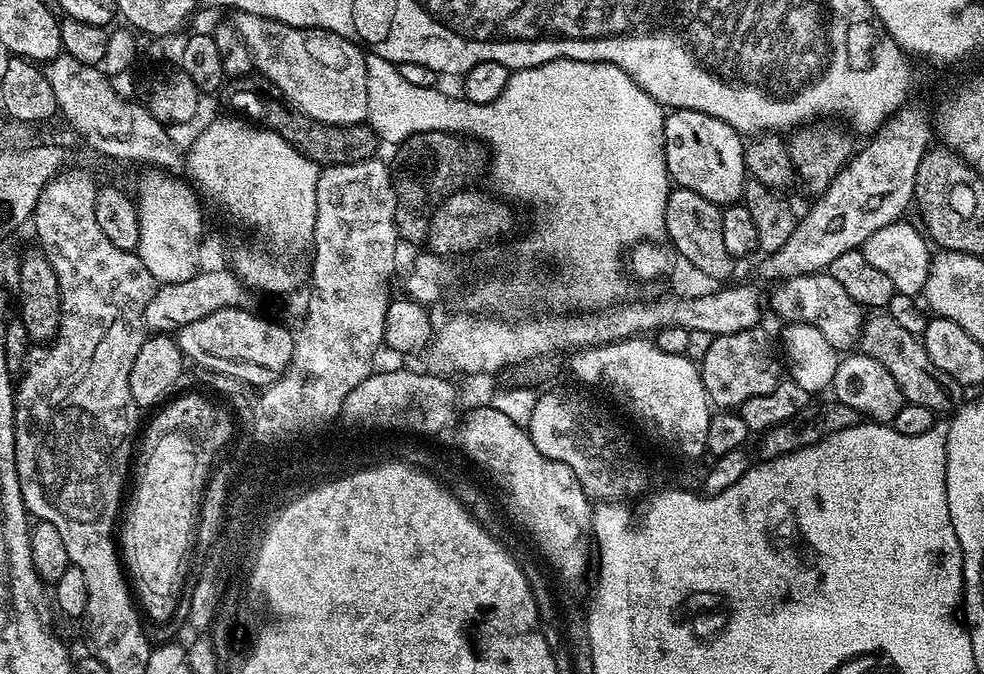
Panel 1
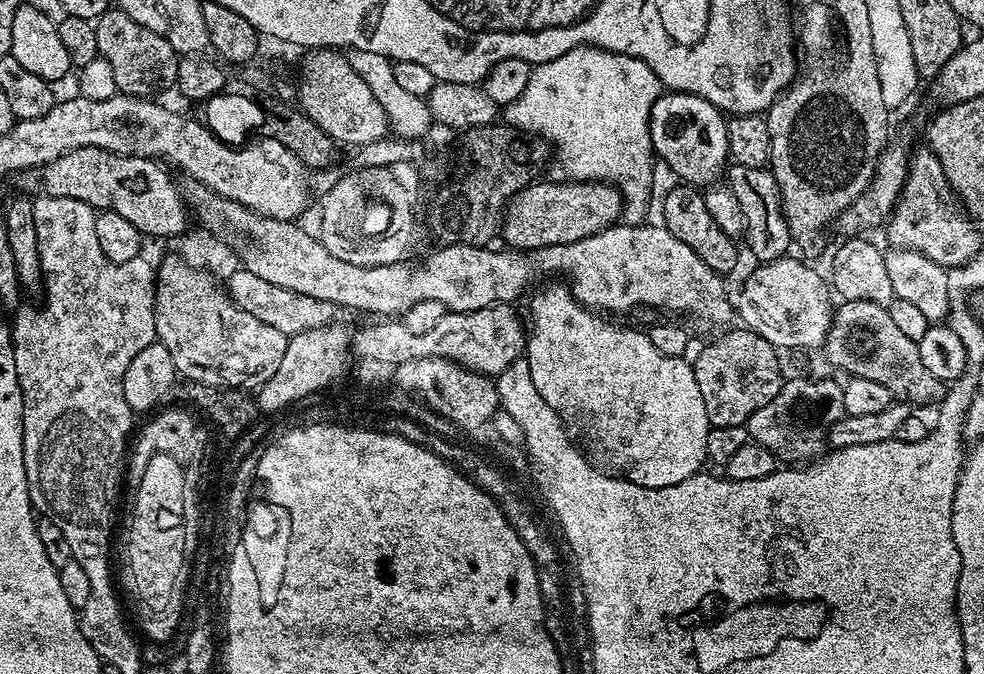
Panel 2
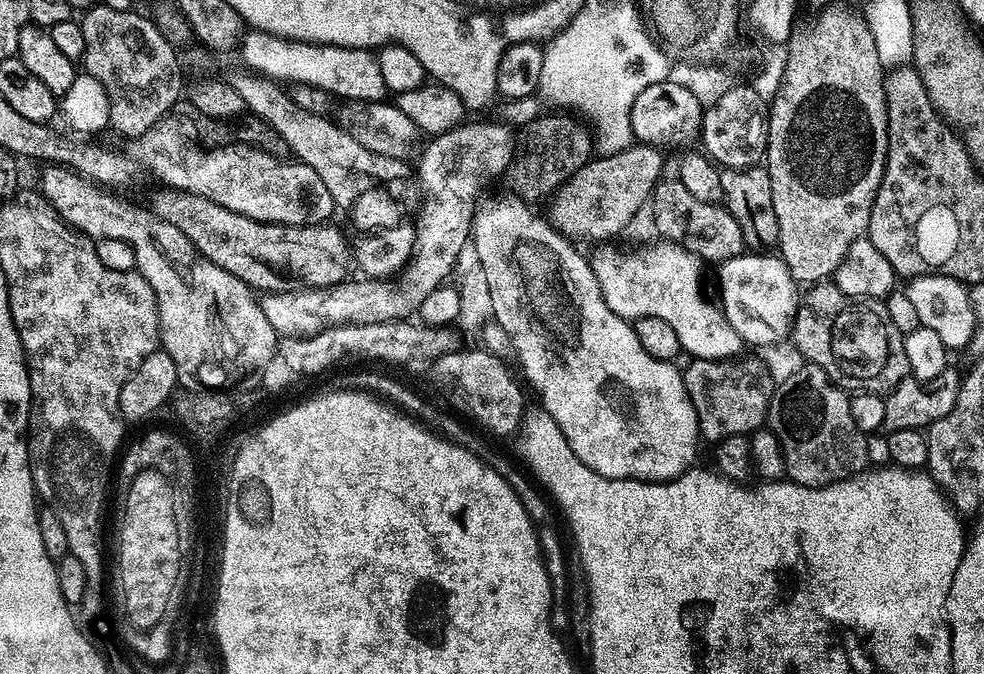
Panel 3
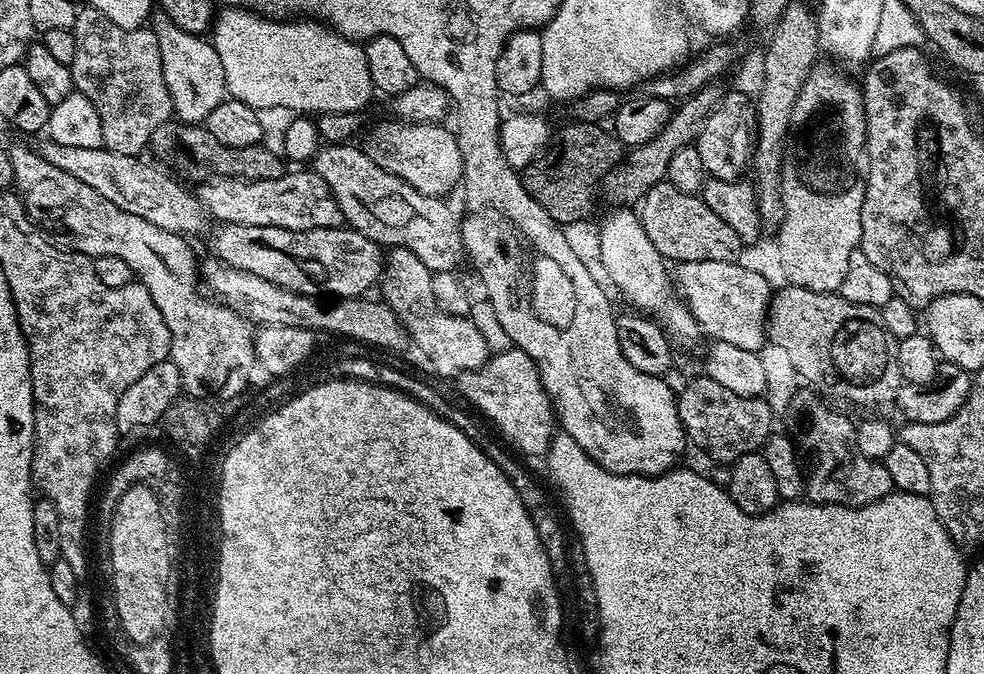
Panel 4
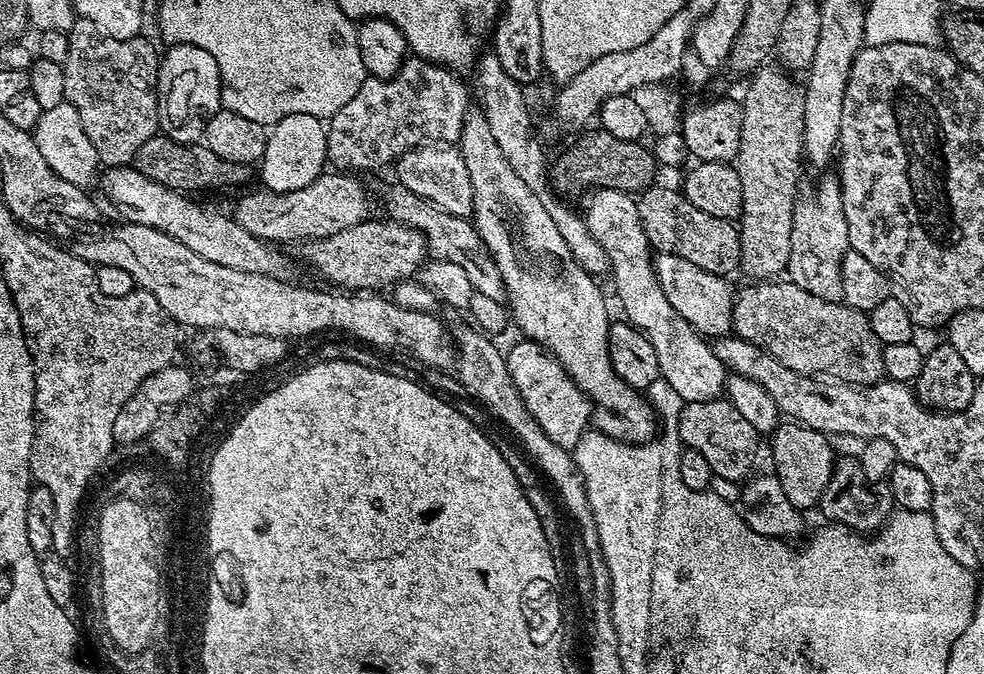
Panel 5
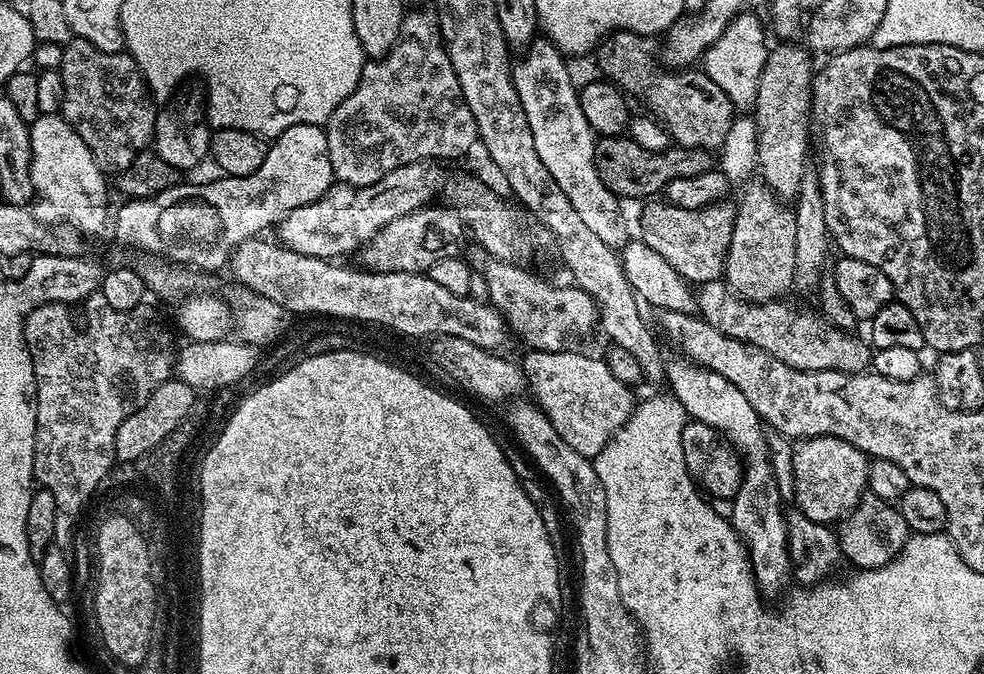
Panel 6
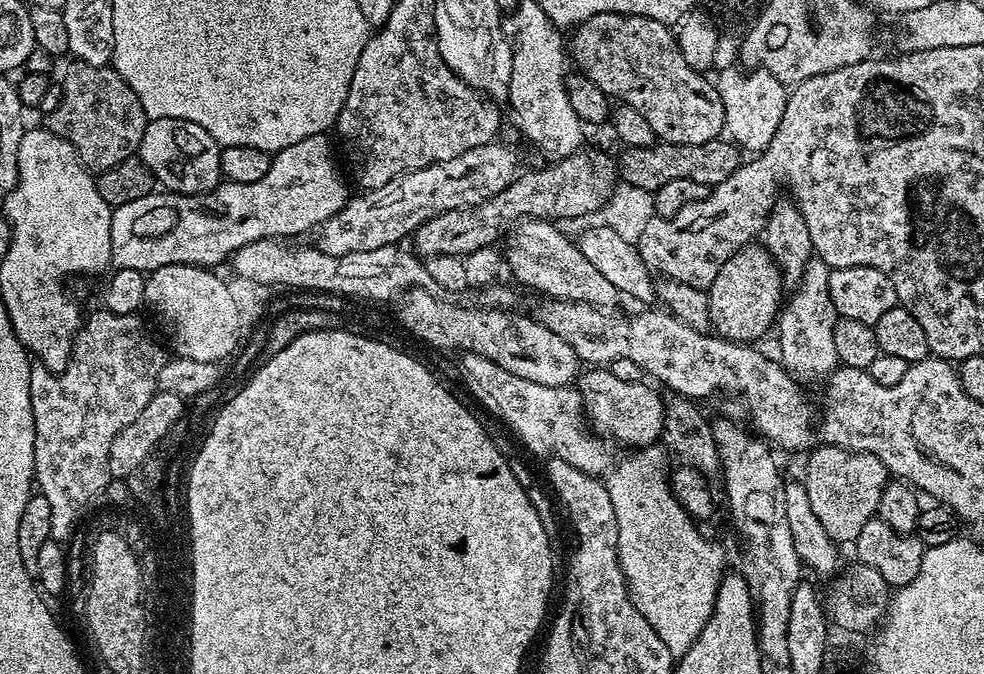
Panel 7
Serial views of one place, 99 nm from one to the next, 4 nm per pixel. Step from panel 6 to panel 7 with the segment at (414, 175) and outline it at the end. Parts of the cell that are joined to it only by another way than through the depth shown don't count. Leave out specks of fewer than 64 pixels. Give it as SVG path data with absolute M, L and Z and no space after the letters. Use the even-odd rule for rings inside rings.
M501 142L474 146L466 154L412 168L395 176L386 186L353 195L318 229L318 246L326 254L354 254L358 250L378 250L378 246L399 245L430 218L454 208L467 208L492 200L511 180L516 179L516 152Z

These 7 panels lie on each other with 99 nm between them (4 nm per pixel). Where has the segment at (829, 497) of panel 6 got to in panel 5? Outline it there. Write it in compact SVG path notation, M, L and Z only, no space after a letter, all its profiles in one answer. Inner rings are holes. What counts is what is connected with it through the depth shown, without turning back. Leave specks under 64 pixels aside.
M795 422L781 423L771 440L771 471L782 484L782 490L786 490L786 498L790 498L798 509L815 509L828 489L832 471L836 469L838 453L832 449L833 441L825 433Z

